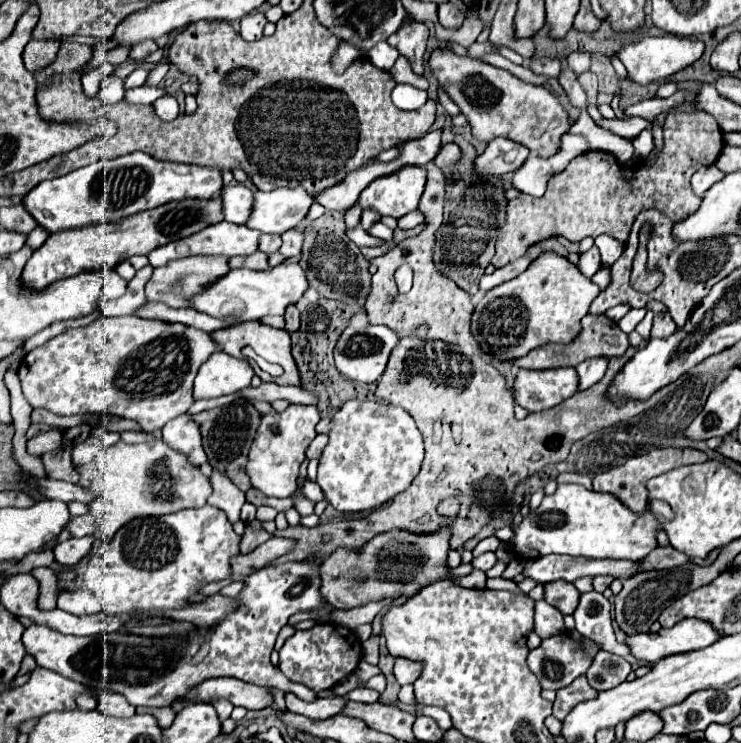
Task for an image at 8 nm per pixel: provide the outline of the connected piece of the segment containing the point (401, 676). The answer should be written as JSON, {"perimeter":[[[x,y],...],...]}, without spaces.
{"perimeter":[[[396,659],[394,663],[394,677],[400,685],[412,685],[422,673],[422,665],[416,661],[406,661],[406,659]]]}

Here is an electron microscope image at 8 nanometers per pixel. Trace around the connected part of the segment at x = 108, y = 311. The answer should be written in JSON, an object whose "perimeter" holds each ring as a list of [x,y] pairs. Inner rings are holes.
{"perimeter":[[[146,265],[144,269],[136,271],[136,275],[128,281],[128,289],[122,297],[108,301],[108,299],[100,299],[98,311],[102,313],[102,317],[112,319],[112,317],[124,317],[124,315],[134,315],[142,305],[146,305],[146,295],[144,295],[144,285],[150,279],[153,269],[150,265]]]}

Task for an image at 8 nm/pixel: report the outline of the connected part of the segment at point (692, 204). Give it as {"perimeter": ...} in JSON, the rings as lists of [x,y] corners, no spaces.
{"perimeter":[[[670,111],[664,123],[664,145],[662,149],[654,149],[654,155],[648,155],[644,161],[640,161],[636,165],[634,171],[634,179],[626,179],[622,165],[616,161],[616,157],[612,153],[604,153],[604,151],[588,151],[580,157],[576,157],[566,171],[558,173],[558,177],[550,179],[548,191],[544,193],[544,197],[540,199],[532,199],[526,195],[520,195],[512,201],[506,203],[506,223],[500,227],[498,237],[496,237],[496,255],[492,257],[492,265],[504,267],[506,263],[522,257],[528,247],[550,239],[550,237],[566,237],[568,241],[582,241],[584,237],[598,237],[602,233],[626,243],[628,235],[630,235],[630,225],[634,223],[634,217],[648,207],[656,207],[662,209],[662,213],[666,213],[674,223],[686,219],[688,215],[696,213],[702,197],[698,197],[692,187],[690,187],[690,177],[698,171],[700,165],[712,165],[720,151],[722,151],[724,143],[722,143],[722,133],[718,129],[718,123],[714,121],[714,117],[710,117],[708,113],[682,113],[682,111]]]}

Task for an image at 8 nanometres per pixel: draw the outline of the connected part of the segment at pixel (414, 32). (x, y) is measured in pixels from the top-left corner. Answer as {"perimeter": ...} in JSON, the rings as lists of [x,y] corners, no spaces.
{"perimeter":[[[410,23],[398,29],[398,33],[388,37],[388,43],[400,51],[402,57],[406,57],[412,65],[412,71],[416,75],[424,75],[424,51],[426,51],[426,39],[428,29],[420,23]]]}

